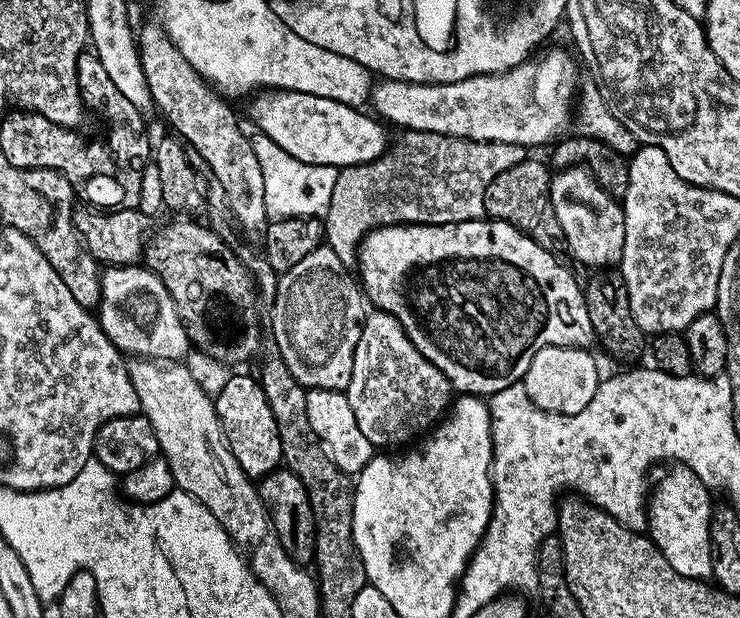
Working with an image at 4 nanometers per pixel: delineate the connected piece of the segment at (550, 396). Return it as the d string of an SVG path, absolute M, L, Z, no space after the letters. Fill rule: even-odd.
M547 344L545 348L538 350L538 354L532 356L522 381L525 394L542 410L554 414L569 416L578 414L578 410L586 410L602 379L600 368L590 353L588 348L567 348Z

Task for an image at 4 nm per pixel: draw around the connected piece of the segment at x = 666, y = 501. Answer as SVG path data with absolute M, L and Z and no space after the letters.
M676 462L660 481L655 481L646 500L648 513L647 535L662 550L666 562L691 580L707 581L712 574L712 539L710 522L712 521L713 493L690 470L687 465Z

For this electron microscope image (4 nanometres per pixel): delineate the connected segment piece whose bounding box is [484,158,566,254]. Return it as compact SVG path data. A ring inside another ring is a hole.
M525 158L510 170L502 170L498 178L490 182L484 195L484 211L491 219L504 220L507 224L514 225L520 232L524 232L538 246L553 254L563 253L566 241L562 234L562 226L558 226L558 214L554 214L550 186L553 173L549 165L543 160Z

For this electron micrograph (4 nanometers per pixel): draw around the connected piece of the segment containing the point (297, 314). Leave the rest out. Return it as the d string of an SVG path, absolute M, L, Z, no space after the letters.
M321 246L310 250L310 254L306 254L306 258L302 258L302 262L298 262L298 266L290 266L288 272L283 273L279 277L280 280L276 284L276 301L272 304L272 328L270 334L276 339L276 345L280 351L281 358L286 362L286 366L290 366L290 374L294 374L296 381L304 387L321 388L322 390L344 390L347 389L350 382L350 374L354 370L354 350L358 346L358 338L360 331L364 325L366 315L366 297L362 291L361 285L358 283L357 277L350 273L349 265L342 262L342 258L338 258L338 254L334 254L334 250L330 250L326 246Z

